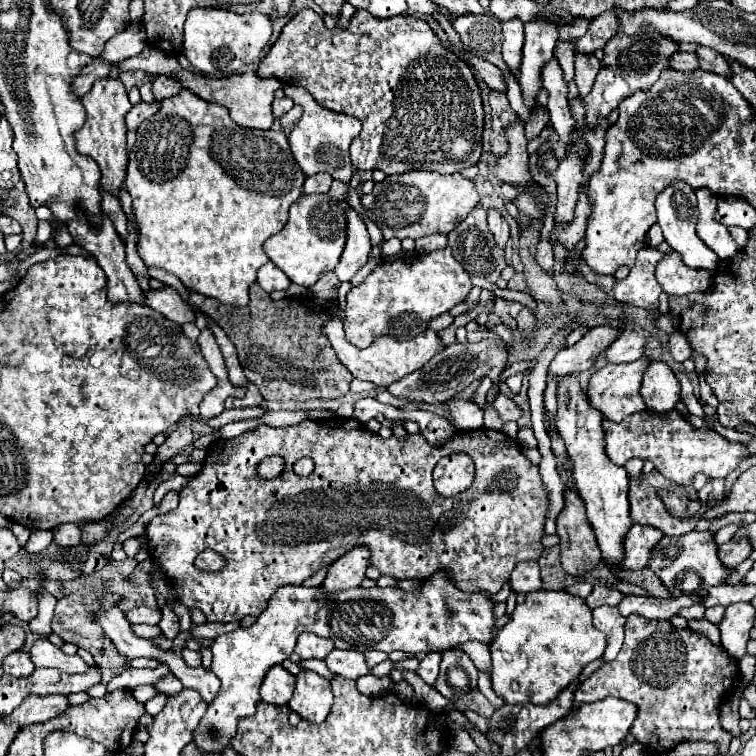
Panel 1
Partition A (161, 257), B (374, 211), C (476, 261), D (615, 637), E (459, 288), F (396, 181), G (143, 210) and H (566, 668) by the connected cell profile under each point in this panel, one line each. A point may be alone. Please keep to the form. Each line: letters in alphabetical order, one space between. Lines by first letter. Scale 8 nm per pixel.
A G
B F
C
D
E
H

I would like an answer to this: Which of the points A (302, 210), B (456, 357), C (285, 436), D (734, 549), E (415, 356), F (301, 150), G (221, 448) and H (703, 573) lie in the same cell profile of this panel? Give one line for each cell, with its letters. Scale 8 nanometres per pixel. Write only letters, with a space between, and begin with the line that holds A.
A
B
C G
D
E
F
H

